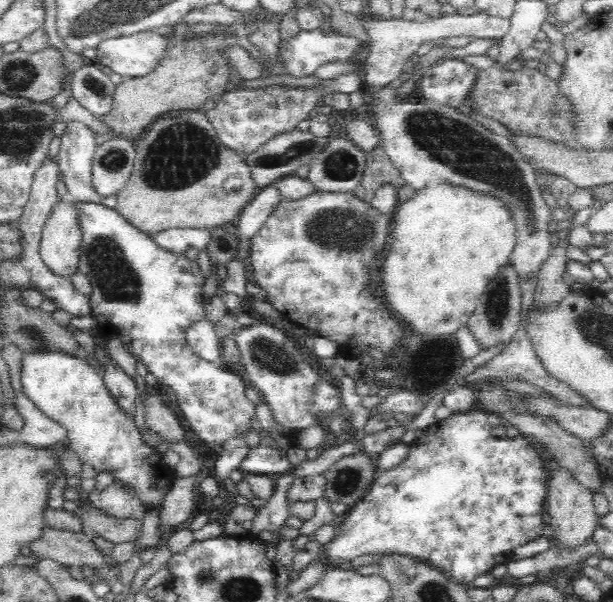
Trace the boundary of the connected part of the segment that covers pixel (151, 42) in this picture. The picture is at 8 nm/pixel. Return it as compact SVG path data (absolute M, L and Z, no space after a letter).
M149 30L102 41L96 47L96 58L105 67L119 73L122 81L127 81L151 73L166 49L167 37Z

